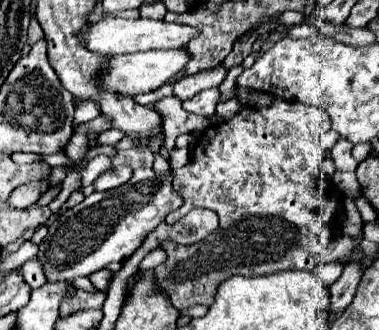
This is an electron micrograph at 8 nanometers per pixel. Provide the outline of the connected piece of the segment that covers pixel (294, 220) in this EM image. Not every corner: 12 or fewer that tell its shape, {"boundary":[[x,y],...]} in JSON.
{"boundary":[[271,95],[215,123],[173,171],[219,227],[161,243],[177,311],[231,275],[311,271],[357,239],[317,183],[319,107]]}

